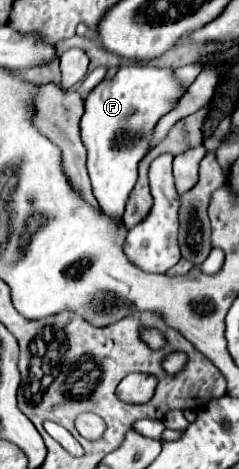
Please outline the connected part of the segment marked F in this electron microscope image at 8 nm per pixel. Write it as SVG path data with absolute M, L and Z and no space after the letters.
M121 66L111 80L97 84L85 100L81 136L87 146L87 172L103 212L121 226L125 202L137 180L137 164L149 150L155 122L175 108L185 90L173 78L173 70L155 66Z

